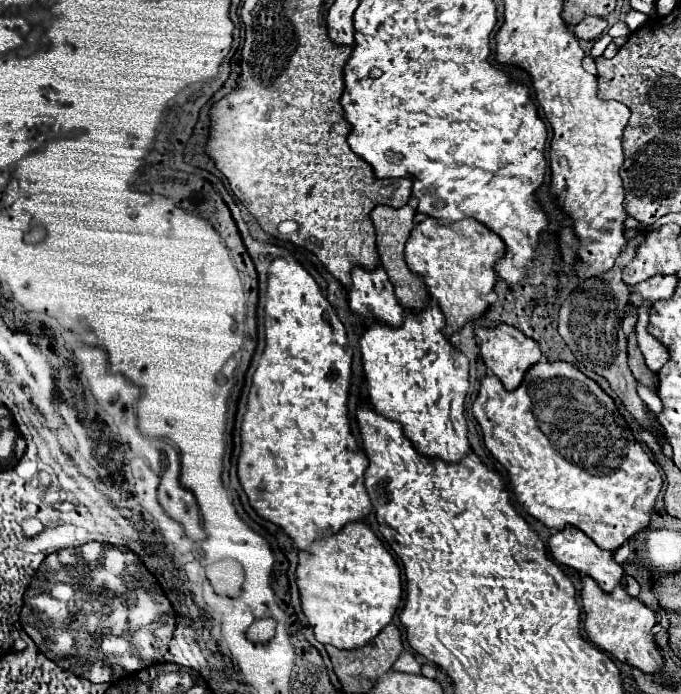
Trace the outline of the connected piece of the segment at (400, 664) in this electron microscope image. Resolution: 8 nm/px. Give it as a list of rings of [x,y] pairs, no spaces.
[[[403,652],[399,658],[397,658],[397,662],[393,664],[393,670],[395,672],[413,672],[413,674],[419,674],[421,672],[421,666],[415,662],[415,658],[413,658],[413,654],[409,654],[409,652]]]

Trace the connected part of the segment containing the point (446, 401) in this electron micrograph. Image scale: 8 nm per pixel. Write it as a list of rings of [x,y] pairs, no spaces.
[[[429,300],[421,314],[405,312],[399,328],[373,322],[361,338],[363,372],[373,410],[399,422],[419,454],[443,462],[461,462],[469,452],[463,402],[469,388],[469,360],[441,334],[445,318]]]

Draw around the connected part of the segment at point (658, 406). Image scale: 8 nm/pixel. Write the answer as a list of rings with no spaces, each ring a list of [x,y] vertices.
[[[638,382],[637,393],[648,408],[655,414],[659,414],[659,412],[662,411],[662,402],[655,391]]]

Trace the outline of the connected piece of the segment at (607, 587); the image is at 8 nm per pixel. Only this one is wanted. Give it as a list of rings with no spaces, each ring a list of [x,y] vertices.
[[[565,526],[565,530],[553,534],[549,550],[557,562],[597,580],[603,592],[611,592],[621,584],[623,568],[613,560],[613,554],[601,550],[579,528]]]

